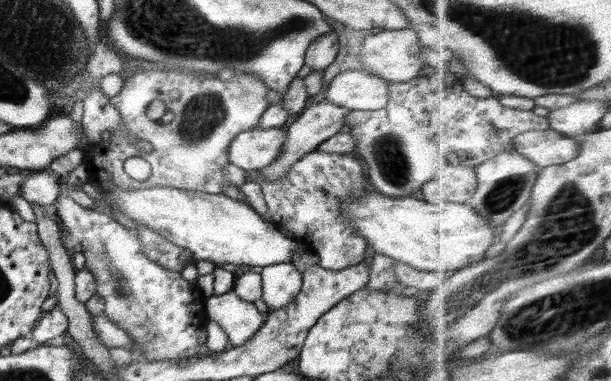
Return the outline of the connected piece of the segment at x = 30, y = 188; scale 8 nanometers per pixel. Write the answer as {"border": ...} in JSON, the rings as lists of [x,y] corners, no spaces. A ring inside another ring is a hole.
{"border":[[[44,170],[37,173],[29,173],[22,181],[22,188],[18,195],[22,195],[30,203],[41,205],[53,205],[61,196],[60,180],[50,176]]]}

